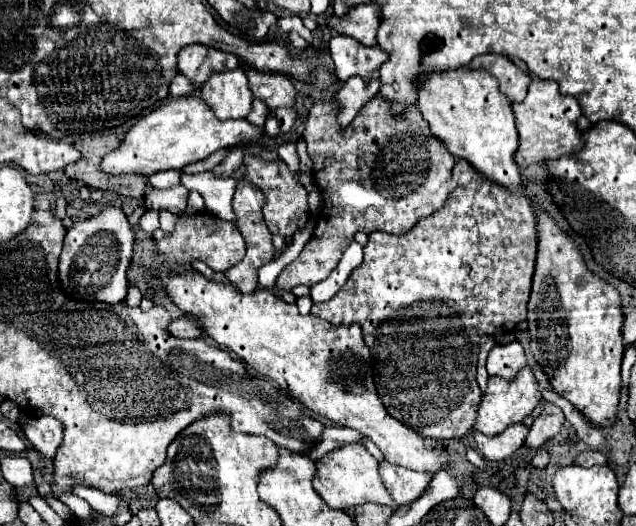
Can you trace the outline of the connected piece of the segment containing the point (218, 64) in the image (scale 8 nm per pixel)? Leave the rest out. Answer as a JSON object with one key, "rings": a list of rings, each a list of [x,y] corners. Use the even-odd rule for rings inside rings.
{"rings":[[[191,44],[183,48],[177,60],[179,74],[183,74],[195,86],[195,90],[199,90],[213,72],[225,72],[237,66],[239,66],[237,56],[201,44]]]}

